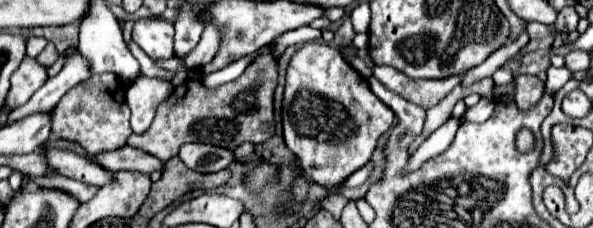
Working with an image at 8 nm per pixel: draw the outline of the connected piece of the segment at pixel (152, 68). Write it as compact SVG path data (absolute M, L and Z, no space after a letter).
M132 41L130 45L130 51L136 55L136 59L138 59L138 63L140 63L140 69L142 69L142 75L148 75L148 77L168 77L168 81L172 81L172 77L174 77L174 73L172 71L162 71L162 69L158 69L156 65L152 65L152 59Z

